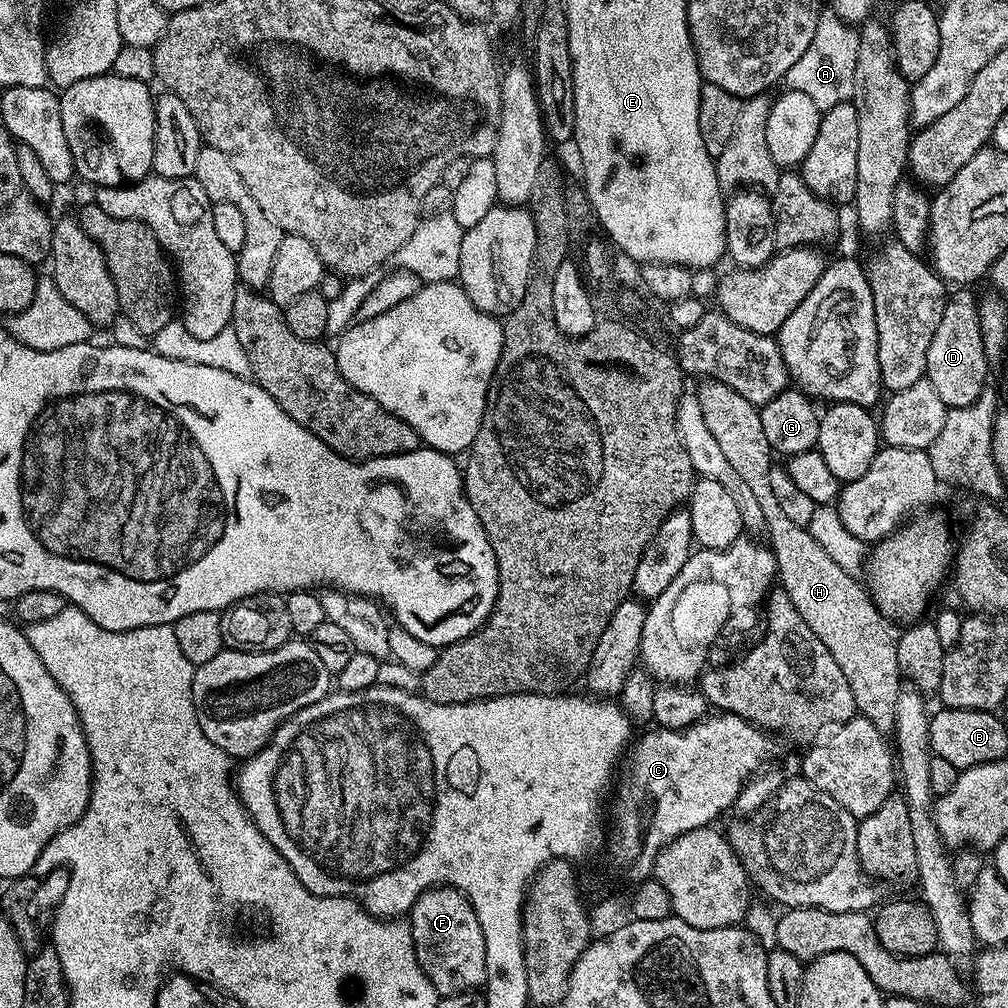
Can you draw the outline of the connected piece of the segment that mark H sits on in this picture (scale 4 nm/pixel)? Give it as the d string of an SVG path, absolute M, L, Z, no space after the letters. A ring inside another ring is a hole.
M705 379L704 384L700 389L695 389L695 396L698 398L698 402L702 406L702 418L706 418L706 426L710 429L710 434L714 434L714 438L718 441L718 446L722 450L722 454L730 462L730 466L735 472L742 478L742 482L746 482L746 486L754 493L754 498L757 499L758 506L761 507L762 516L766 519L766 538L768 545L772 552L775 554L775 564L777 568L777 579L780 587L783 589L784 593L788 598L794 603L794 608L798 610L798 614L802 616L802 620L806 622L806 626L813 630L814 634L821 639L822 644L826 646L830 654L834 657L834 662L838 664L842 669L842 674L845 675L847 682L850 685L850 690L854 696L855 706L857 708L857 713L861 716L867 718L868 721L873 722L878 726L878 730L885 734L891 733L895 729L896 725L896 712L897 712L897 702L898 694L900 693L902 687L902 673L900 671L900 663L897 658L897 648L896 648L896 638L895 635L891 634L888 627L889 623L887 619L877 610L876 604L873 603L872 597L869 596L867 589L860 583L860 585L855 581L856 578L848 573L839 566L838 563L834 562L830 554L827 554L826 550L823 550L822 546L815 542L812 535L809 534L808 529L805 525L798 524L791 521L787 517L786 513L781 509L778 501L776 501L775 493L770 490L770 470L774 467L774 453L770 442L766 442L766 434L762 430L762 418L760 417L760 408L757 405L751 404L746 398L741 396L741 394L736 393L730 388L730 386L724 385L720 381Z

